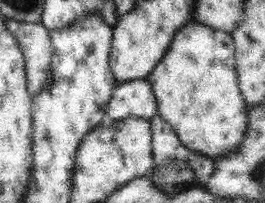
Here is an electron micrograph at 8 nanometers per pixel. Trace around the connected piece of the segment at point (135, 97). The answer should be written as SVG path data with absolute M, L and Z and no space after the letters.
M145 80L117 84L105 108L107 120L120 121L127 117L153 120L158 115L157 102Z

